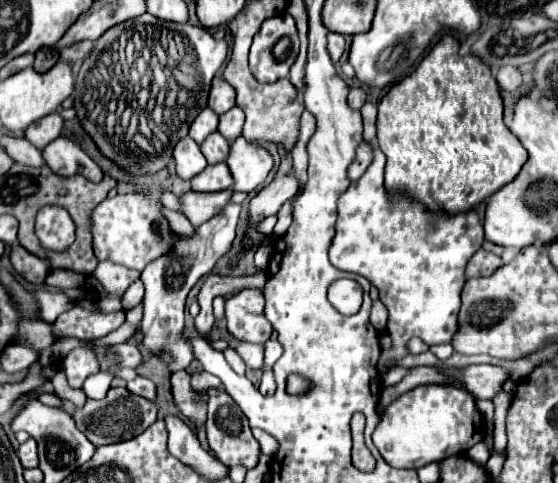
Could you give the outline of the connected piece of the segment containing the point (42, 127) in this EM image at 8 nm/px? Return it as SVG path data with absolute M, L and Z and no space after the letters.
M54 112L54 114L40 118L40 122L34 122L32 126L28 126L24 136L28 138L28 142L32 142L34 146L38 146L42 150L46 144L50 144L52 140L56 140L60 136L62 124L64 124L64 120L60 118L58 112Z

